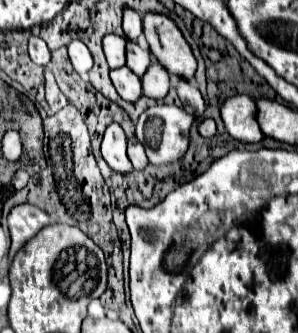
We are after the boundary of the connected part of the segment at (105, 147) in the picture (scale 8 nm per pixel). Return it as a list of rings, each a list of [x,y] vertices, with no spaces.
[[[112,123],[104,131],[102,139],[102,157],[110,165],[110,169],[118,173],[130,173],[132,163],[126,155],[126,135],[118,123]]]

